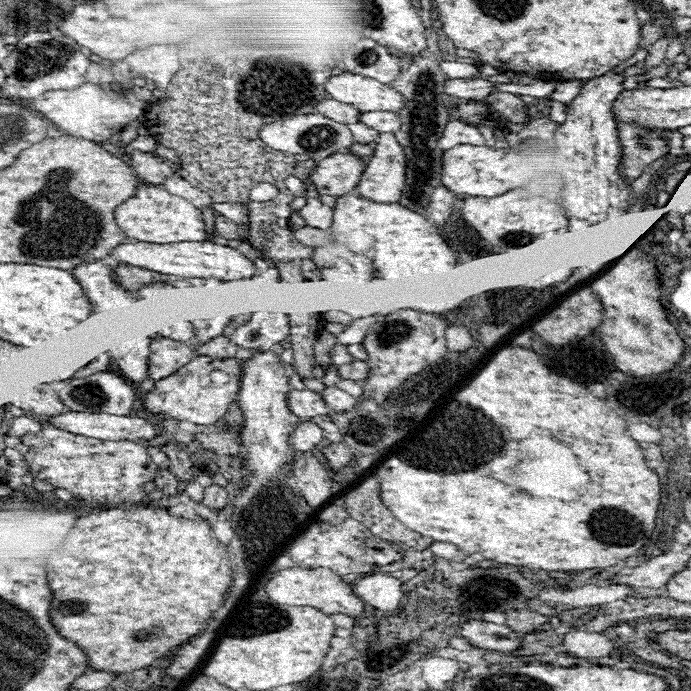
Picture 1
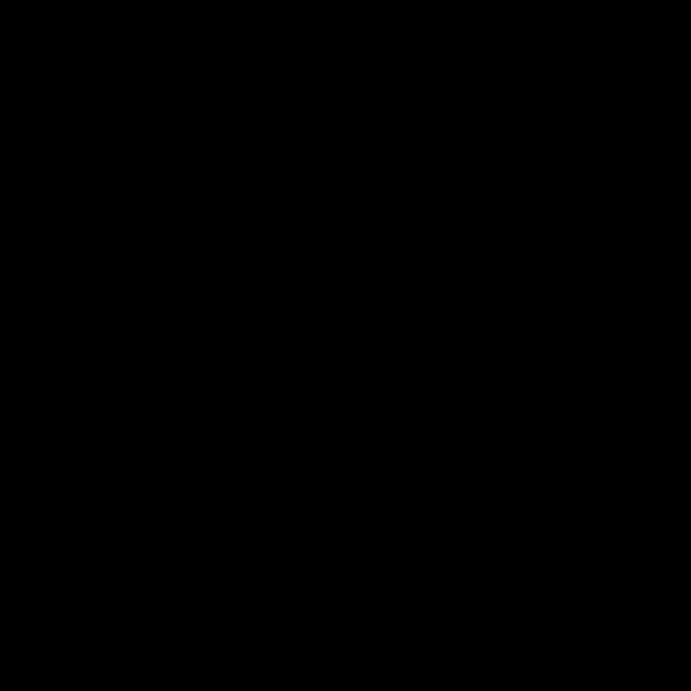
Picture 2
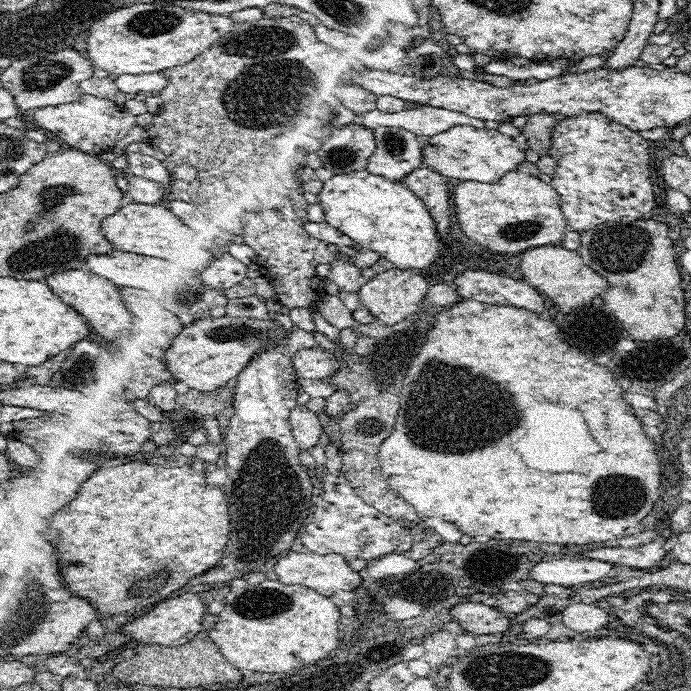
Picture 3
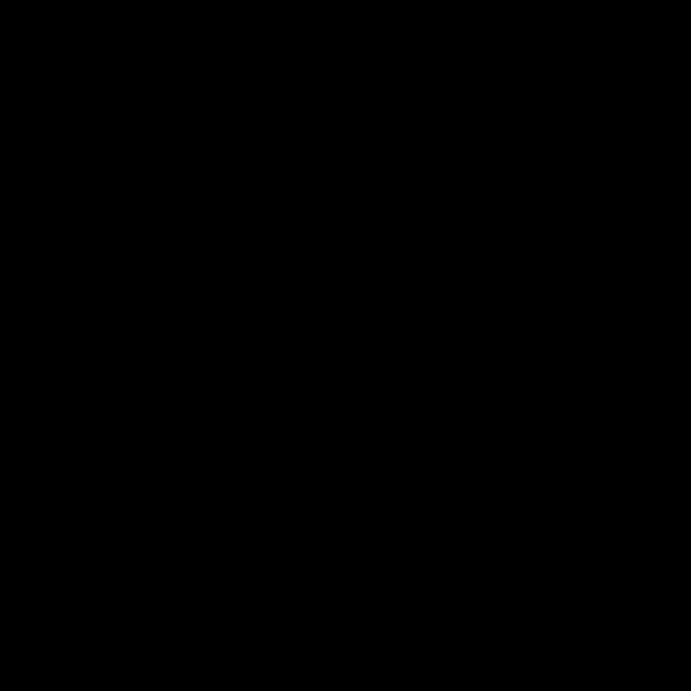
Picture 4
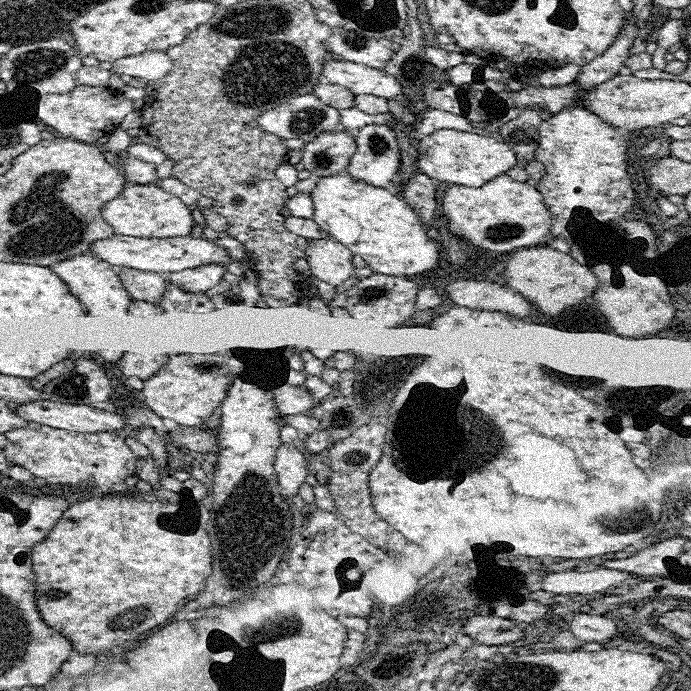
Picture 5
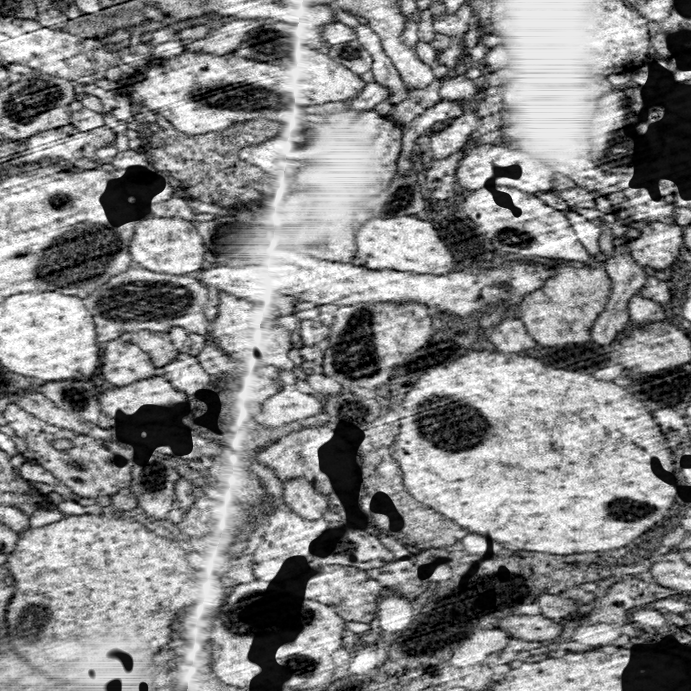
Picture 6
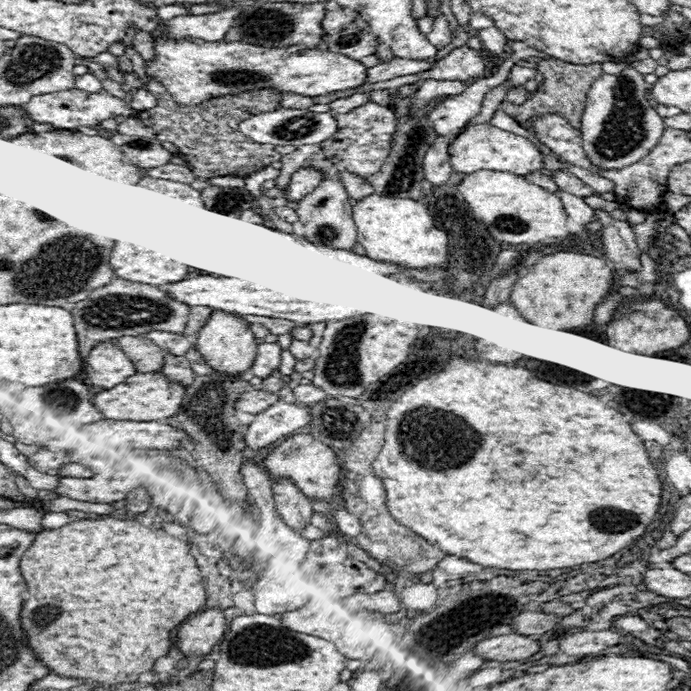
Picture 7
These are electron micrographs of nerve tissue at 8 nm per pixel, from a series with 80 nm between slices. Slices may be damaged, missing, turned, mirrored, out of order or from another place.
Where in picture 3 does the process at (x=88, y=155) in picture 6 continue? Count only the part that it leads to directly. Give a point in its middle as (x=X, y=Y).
(x=95, y=125)

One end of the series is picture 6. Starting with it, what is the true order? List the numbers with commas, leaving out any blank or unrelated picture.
6, 7, 1, 5, 3

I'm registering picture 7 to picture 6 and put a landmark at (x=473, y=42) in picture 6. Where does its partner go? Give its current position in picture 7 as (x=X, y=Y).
(x=472, y=21)

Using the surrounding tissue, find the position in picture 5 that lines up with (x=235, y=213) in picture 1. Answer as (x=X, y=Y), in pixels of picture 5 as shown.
(x=222, y=206)

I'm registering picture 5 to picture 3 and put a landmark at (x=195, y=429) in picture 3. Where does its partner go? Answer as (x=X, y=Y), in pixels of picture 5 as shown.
(x=181, y=459)

